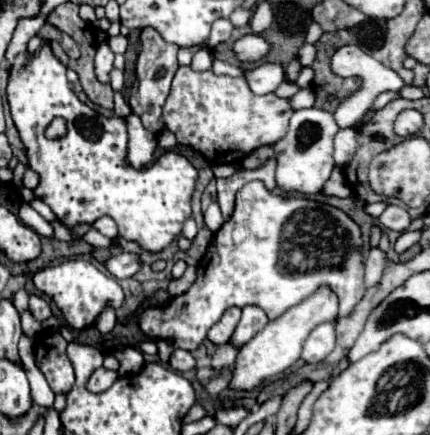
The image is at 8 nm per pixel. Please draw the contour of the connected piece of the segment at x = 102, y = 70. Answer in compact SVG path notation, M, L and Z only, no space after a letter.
M98 32L98 52L96 52L96 78L102 84L110 82L110 70L112 70L112 62L114 62L114 52L110 50L110 46L106 44L106 32Z

